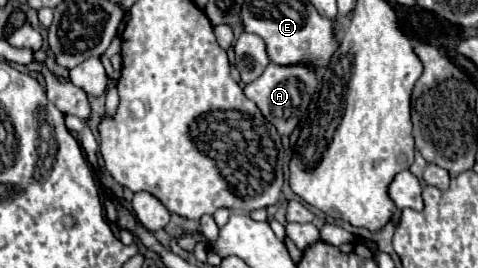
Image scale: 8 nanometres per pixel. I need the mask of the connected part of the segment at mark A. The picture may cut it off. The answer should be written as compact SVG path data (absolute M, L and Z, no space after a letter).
M270 63L256 81L252 81L250 85L244 87L244 95L258 105L262 115L278 129L278 133L282 137L288 137L298 127L300 119L304 117L312 97L316 95L318 83L320 81L318 81L316 71L310 69L308 65L302 65L302 63L274 65L274 63Z

